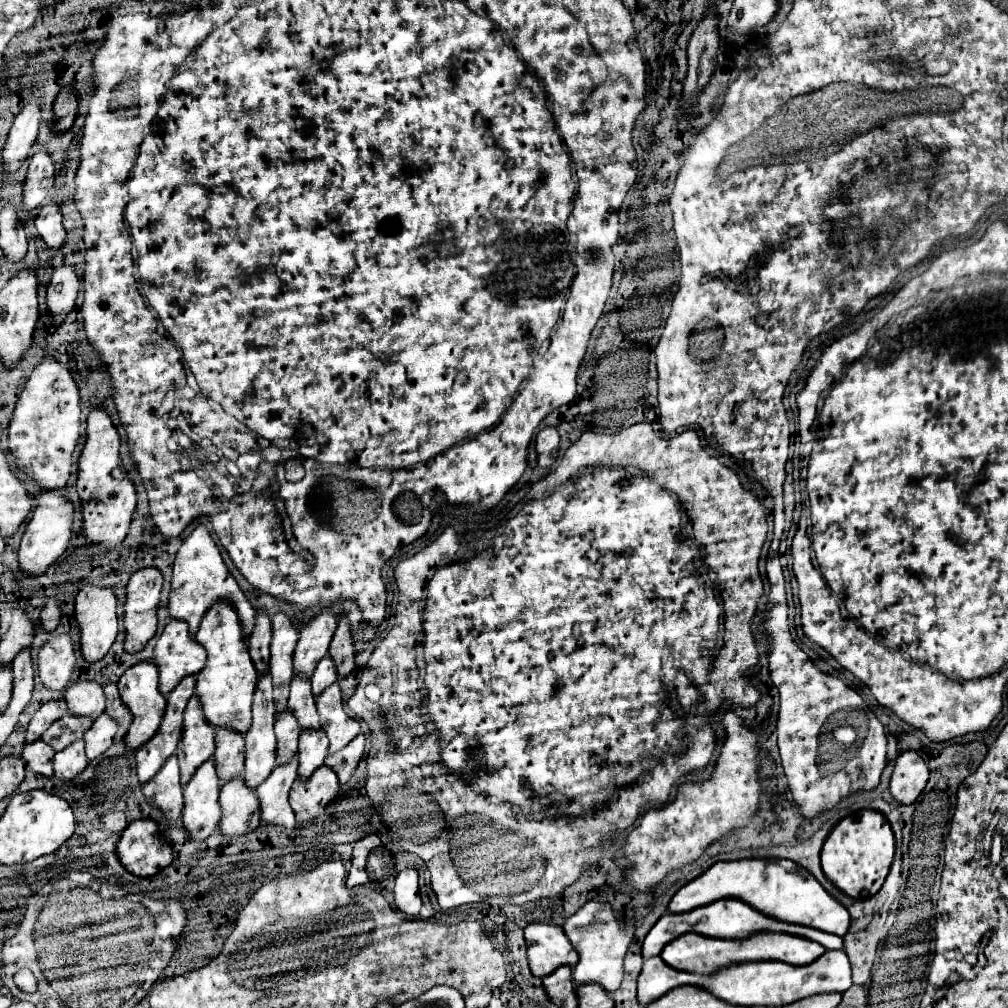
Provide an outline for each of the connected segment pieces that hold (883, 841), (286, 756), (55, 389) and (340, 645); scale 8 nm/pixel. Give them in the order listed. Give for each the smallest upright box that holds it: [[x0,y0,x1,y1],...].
[[821,810,895,898],[275,712,301,764],[7,358,79,490],[329,616,355,680]]

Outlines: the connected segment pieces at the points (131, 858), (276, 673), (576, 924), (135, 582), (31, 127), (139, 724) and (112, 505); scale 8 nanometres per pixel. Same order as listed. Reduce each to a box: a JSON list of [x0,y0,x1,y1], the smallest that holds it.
[[115,820,173,878],[269,614,299,712],[563,902,633,992],[123,568,163,652],[3,100,41,174],[117,662,165,750],[77,408,137,552]]

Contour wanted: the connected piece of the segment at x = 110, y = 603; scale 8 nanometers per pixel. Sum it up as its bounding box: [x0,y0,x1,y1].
[75,586,117,662]

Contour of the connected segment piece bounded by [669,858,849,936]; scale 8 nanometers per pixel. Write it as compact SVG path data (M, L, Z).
M737 860L737 862L717 862L705 874L685 884L671 900L671 912L687 912L705 904L711 904L721 898L745 900L757 912L773 916L775 920L811 926L829 934L845 936L849 930L849 912L831 898L823 886L809 874L805 868L791 864L791 860Z

